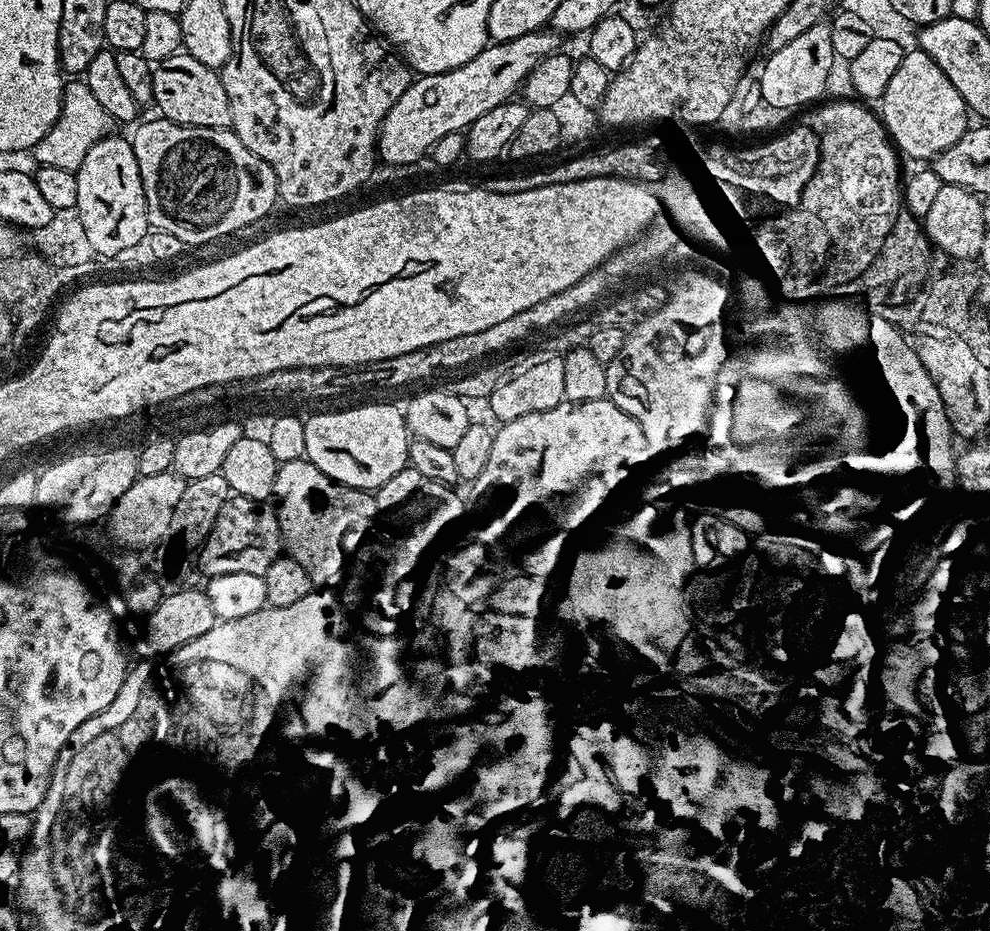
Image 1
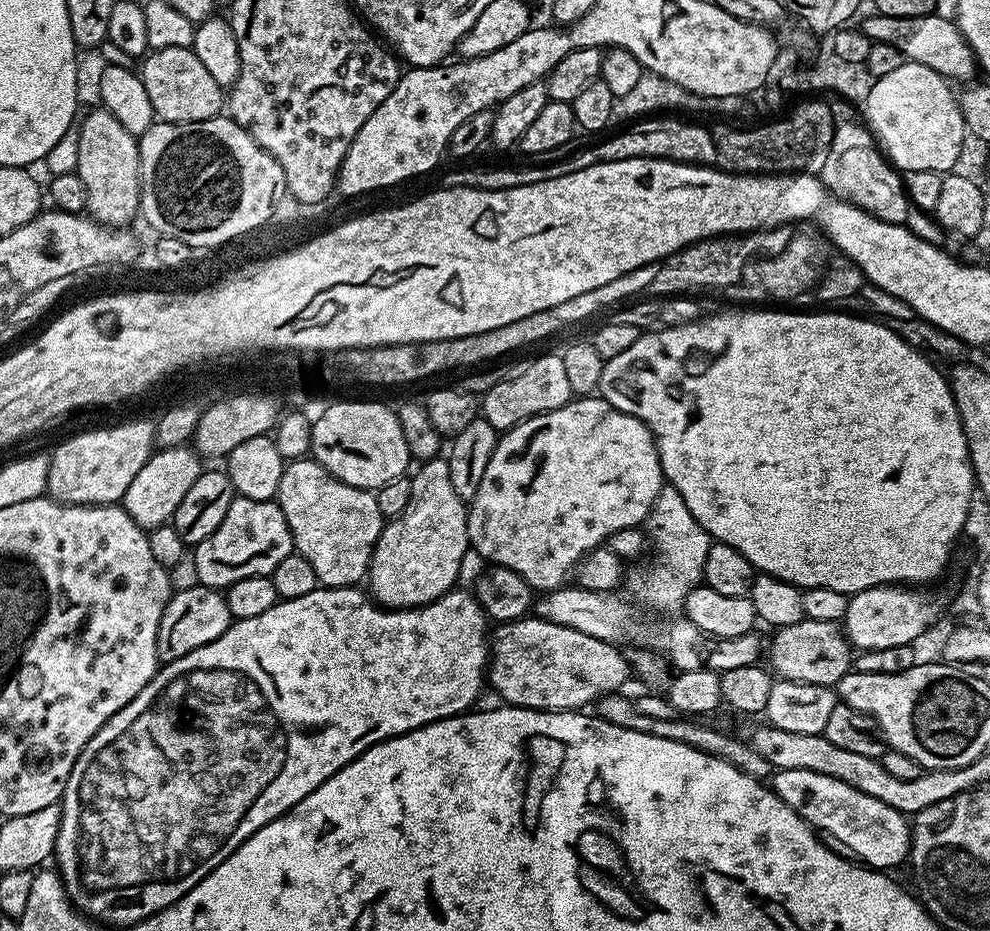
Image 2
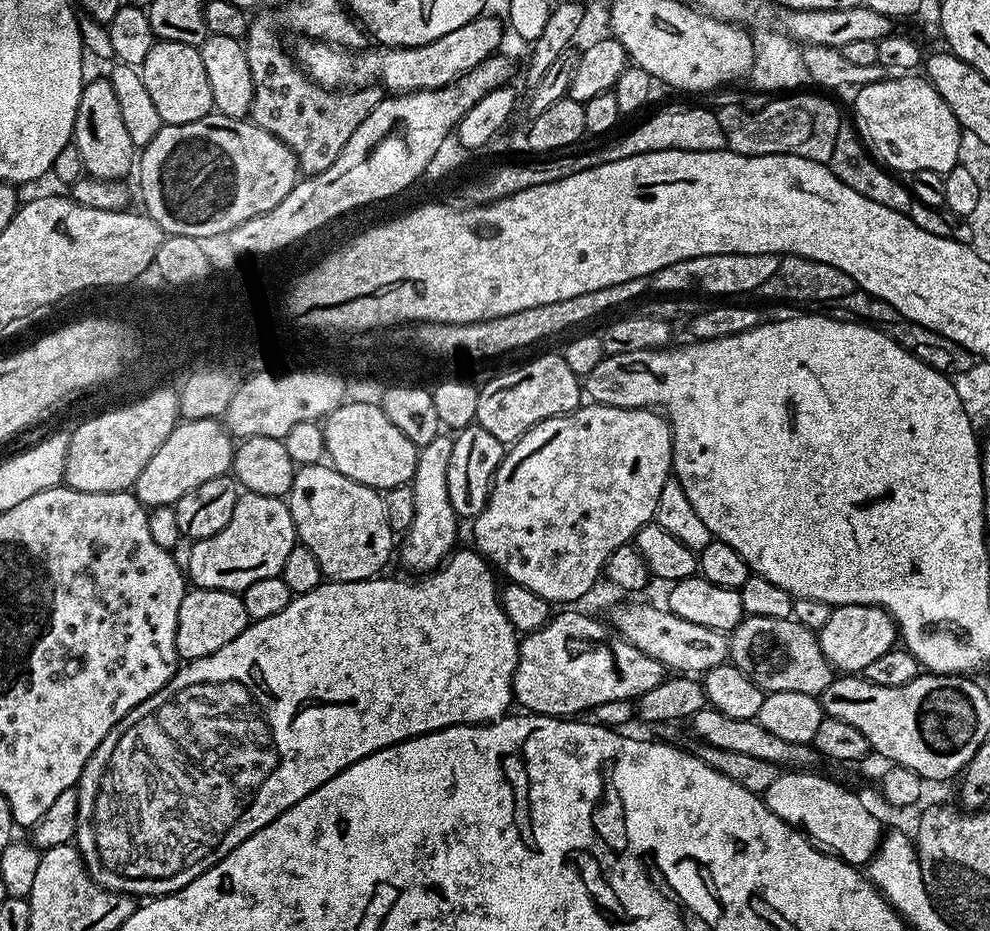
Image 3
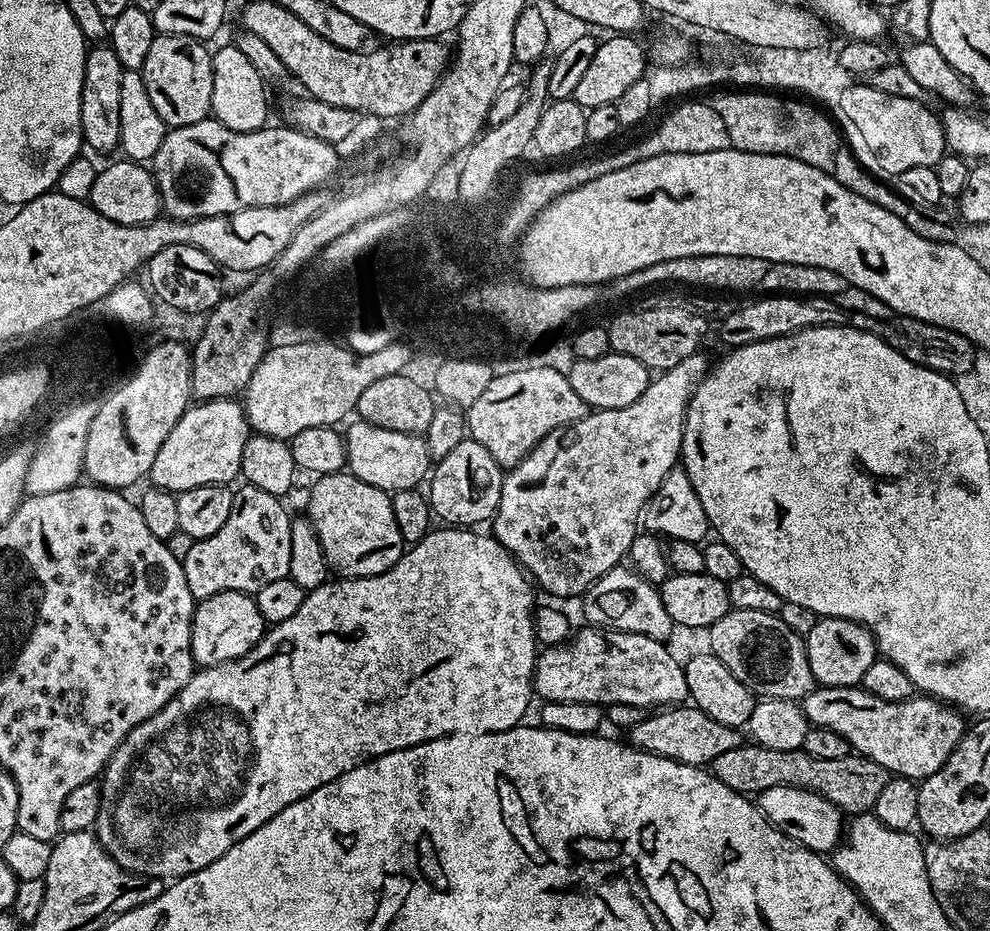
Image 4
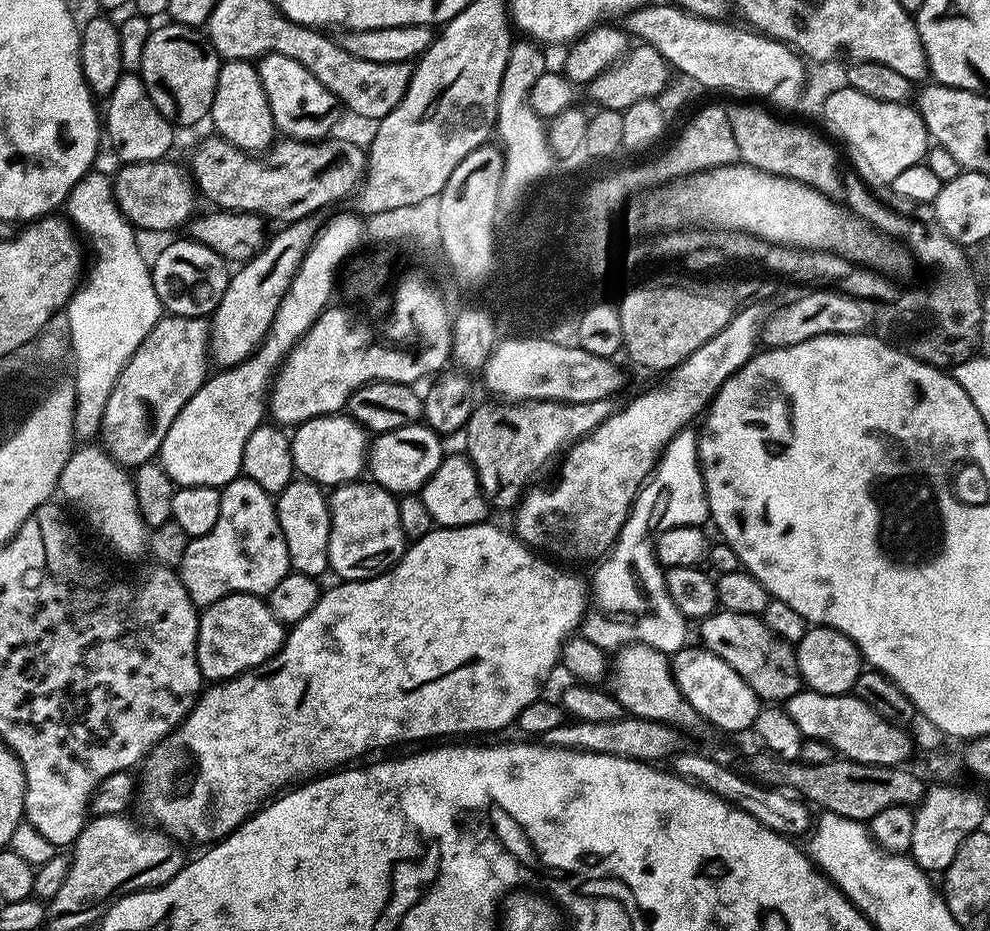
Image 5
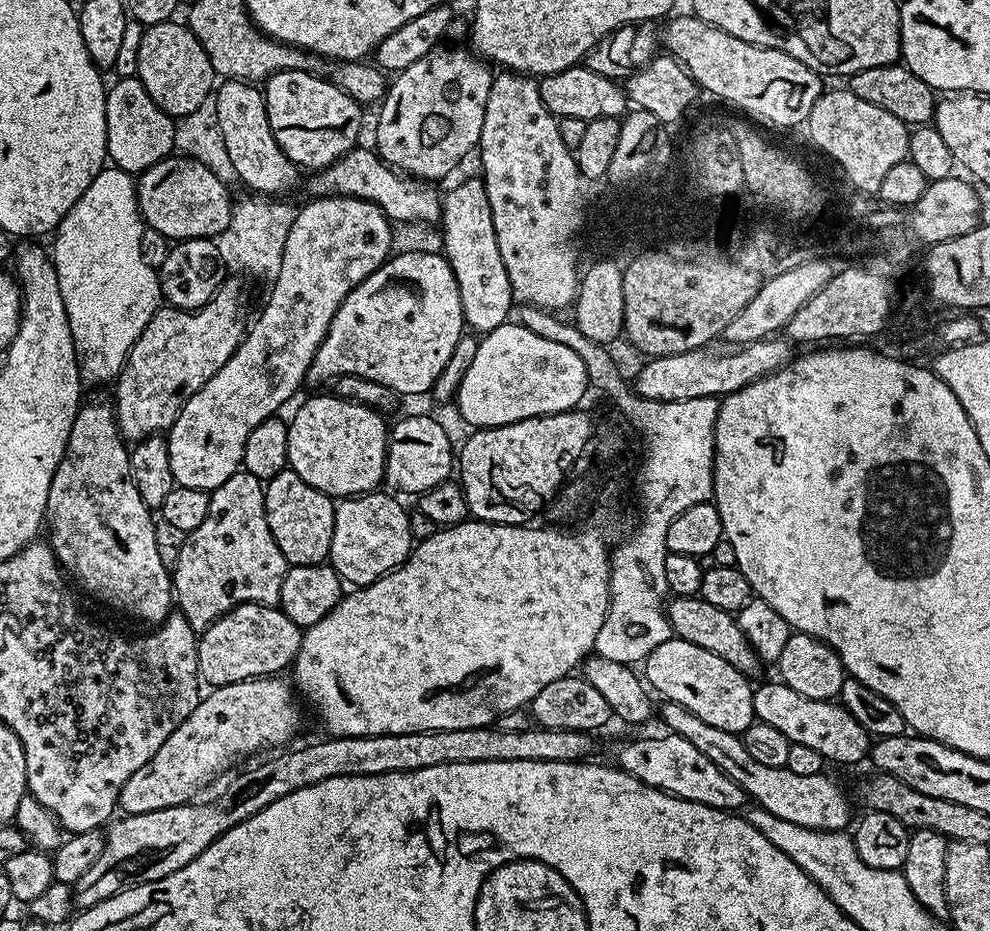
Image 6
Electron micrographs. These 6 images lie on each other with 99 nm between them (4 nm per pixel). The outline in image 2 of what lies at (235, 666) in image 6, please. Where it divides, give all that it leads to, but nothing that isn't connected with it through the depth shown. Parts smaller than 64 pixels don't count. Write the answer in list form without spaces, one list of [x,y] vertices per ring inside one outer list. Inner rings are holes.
[[[203,586],[195,587],[184,588],[181,592],[180,589],[173,591],[172,597],[168,599],[162,622],[158,626],[156,643],[156,653],[164,664],[190,654],[190,650],[198,650],[198,646],[206,646],[206,642],[214,642],[214,638],[218,638],[234,623],[223,591]]]

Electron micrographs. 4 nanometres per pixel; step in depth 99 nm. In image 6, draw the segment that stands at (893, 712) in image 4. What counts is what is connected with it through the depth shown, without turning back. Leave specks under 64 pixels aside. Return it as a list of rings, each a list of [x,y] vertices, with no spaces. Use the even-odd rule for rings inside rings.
[[[782,682],[764,684],[752,693],[754,717],[759,723],[774,726],[774,730],[782,730],[789,744],[801,744],[818,750],[825,761],[836,764],[856,764],[867,757],[870,752],[870,737],[868,732],[854,722],[854,718],[844,709],[844,705],[830,700],[815,700],[802,698],[790,686]]]

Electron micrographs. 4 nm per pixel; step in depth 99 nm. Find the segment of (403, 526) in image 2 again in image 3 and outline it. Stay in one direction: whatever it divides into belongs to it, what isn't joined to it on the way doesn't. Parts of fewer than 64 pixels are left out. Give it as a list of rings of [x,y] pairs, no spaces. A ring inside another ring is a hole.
[[[441,434],[434,442],[419,449],[416,469],[411,478],[414,490],[414,522],[403,537],[404,545],[399,545],[398,560],[409,568],[412,574],[427,574],[440,567],[452,555],[456,544],[456,523],[458,517],[454,506],[450,506],[450,490],[446,490],[446,470],[450,466],[453,437]]]

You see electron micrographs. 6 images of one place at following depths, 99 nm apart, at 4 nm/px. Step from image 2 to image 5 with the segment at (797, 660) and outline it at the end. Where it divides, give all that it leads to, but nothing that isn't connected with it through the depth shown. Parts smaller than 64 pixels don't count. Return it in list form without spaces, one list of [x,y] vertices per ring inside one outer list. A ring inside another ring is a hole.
[[[717,610],[705,620],[699,621],[698,628],[699,643],[718,658],[722,658],[726,666],[733,668],[761,701],[786,702],[801,691],[802,681],[796,670],[795,647],[774,634],[774,630],[765,626],[760,616]]]

